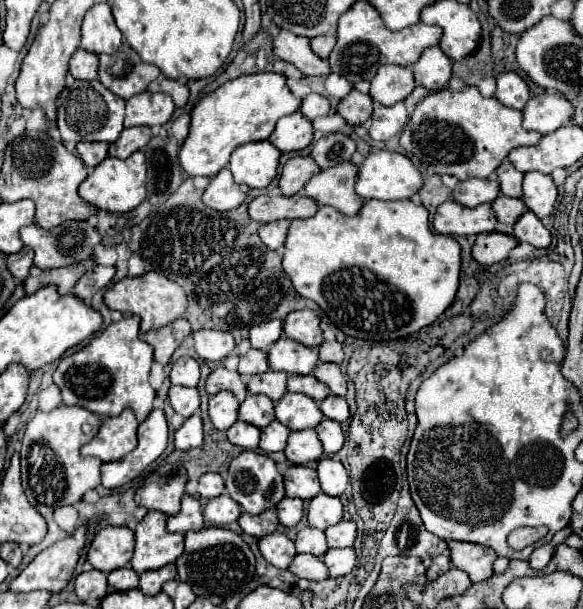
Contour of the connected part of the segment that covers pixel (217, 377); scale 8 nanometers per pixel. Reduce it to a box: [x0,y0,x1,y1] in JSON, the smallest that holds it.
[205,366,247,402]

